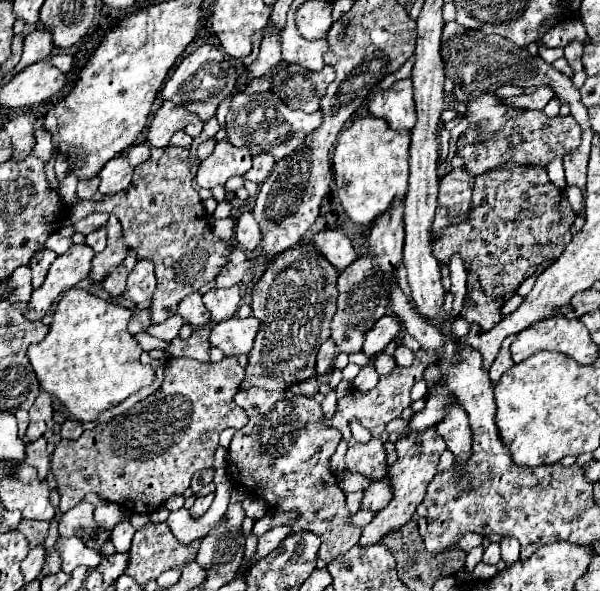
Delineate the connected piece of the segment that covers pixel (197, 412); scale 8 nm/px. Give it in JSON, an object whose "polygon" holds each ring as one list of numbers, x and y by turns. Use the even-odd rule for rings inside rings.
{"polygon":[[254,316,248,318,230,318,226,322,214,324,210,332,210,344,220,348,224,356,220,362,198,362,192,358,170,358,164,370,162,386,150,394,146,400,134,404,126,414,112,418,106,424,100,424,92,430,84,430,78,440,60,440,56,450,52,452,52,472,58,482,60,492,60,512,68,512,72,506,80,504,86,494,96,492,98,496,120,504,128,512,152,514,158,510,166,498,184,494,190,486,190,478,194,472,202,468,210,468,214,462,214,454,218,448,218,436,224,428,240,430,248,416,242,408,236,406,234,396,240,390,240,382,244,380,244,368,238,364,240,354,248,354,252,350,254,336,258,332,258,320]]}

